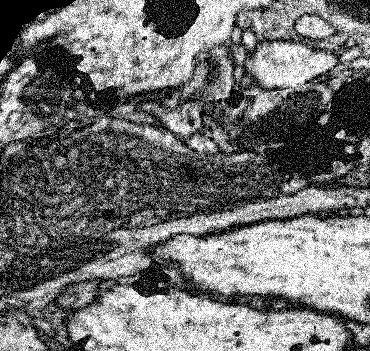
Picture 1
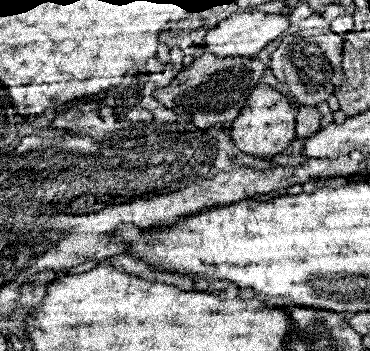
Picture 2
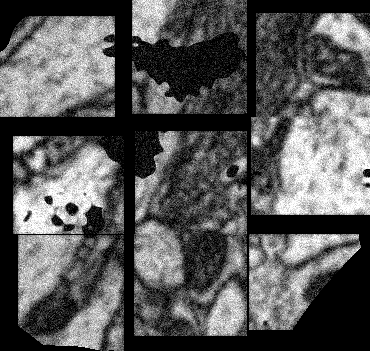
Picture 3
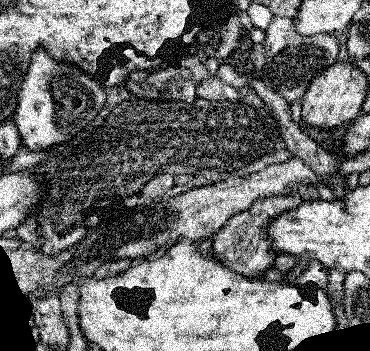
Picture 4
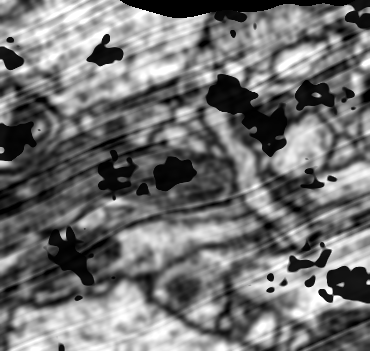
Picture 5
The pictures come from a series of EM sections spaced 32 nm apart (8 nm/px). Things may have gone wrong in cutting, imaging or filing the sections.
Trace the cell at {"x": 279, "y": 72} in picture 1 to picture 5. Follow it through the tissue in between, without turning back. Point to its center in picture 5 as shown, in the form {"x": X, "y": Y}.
{"x": 291, "y": 63}

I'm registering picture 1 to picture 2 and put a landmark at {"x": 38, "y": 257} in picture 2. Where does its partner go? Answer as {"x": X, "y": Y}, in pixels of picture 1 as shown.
{"x": 86, "y": 265}

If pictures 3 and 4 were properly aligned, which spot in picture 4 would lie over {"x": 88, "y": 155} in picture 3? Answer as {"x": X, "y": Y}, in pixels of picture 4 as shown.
{"x": 280, "y": 244}

